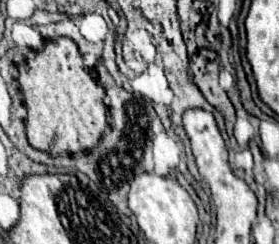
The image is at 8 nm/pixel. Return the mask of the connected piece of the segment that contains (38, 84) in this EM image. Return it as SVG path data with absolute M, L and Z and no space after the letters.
M69 37L47 39L45 49L29 59L27 71L19 71L17 81L27 107L27 139L35 149L59 155L61 151L75 153L91 149L99 143L107 129L107 109L103 105L105 89L85 71L83 57Z

